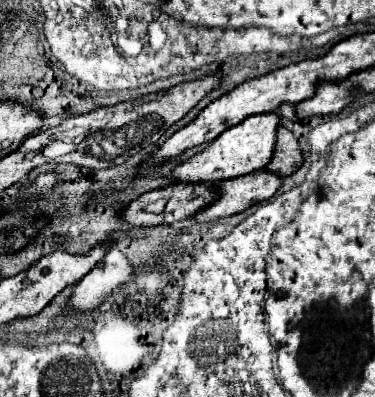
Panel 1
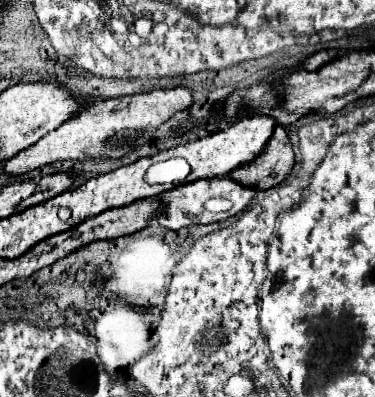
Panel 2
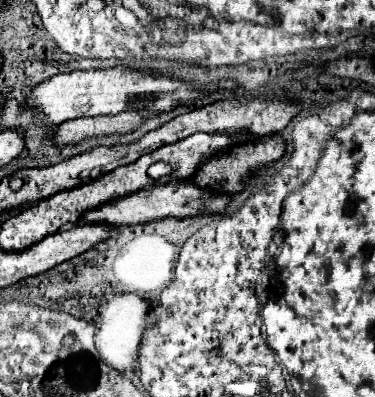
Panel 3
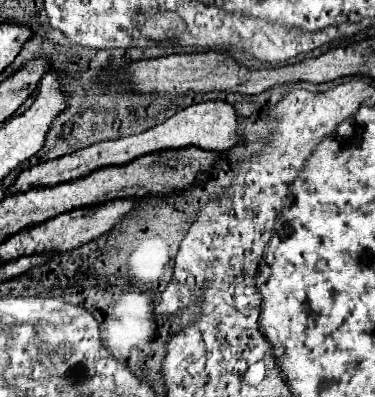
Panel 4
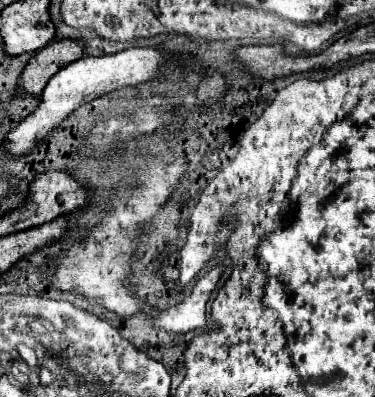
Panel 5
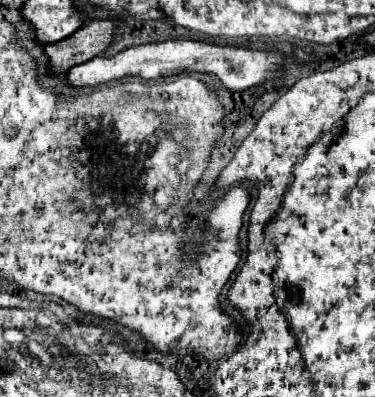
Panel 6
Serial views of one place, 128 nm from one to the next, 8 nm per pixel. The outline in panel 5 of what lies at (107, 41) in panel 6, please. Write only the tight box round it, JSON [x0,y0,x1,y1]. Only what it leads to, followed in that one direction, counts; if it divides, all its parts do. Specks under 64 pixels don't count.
[20,40,84,94]

